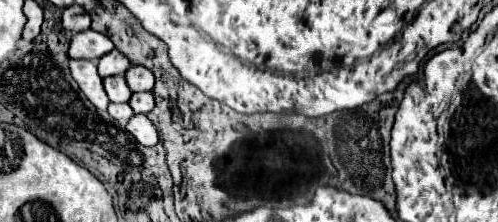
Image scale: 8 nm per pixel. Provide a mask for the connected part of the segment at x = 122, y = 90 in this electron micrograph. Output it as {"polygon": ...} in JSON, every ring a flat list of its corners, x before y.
{"polygon":[[114,75,114,77,104,77,104,89,108,93,108,99,112,103,126,103,132,95,132,91,128,89,124,75]]}

